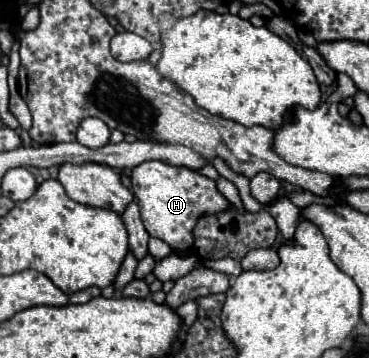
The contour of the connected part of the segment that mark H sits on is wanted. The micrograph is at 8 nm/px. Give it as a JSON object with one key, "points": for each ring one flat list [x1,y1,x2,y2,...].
{"points":[[145,161,131,171,131,189,141,207,141,219,151,237,163,239,173,249,193,247,193,227,203,213,219,213,229,201,217,191,215,181,187,167,167,165,163,161]]}

